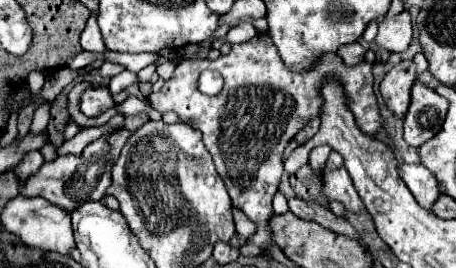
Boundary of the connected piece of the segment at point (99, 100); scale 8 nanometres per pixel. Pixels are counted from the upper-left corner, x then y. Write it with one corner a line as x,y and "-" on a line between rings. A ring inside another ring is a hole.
101,86
101,88
87,88
81,94
81,112
89,118
99,116
101,112
109,110
115,106
115,100
109,92
109,86

